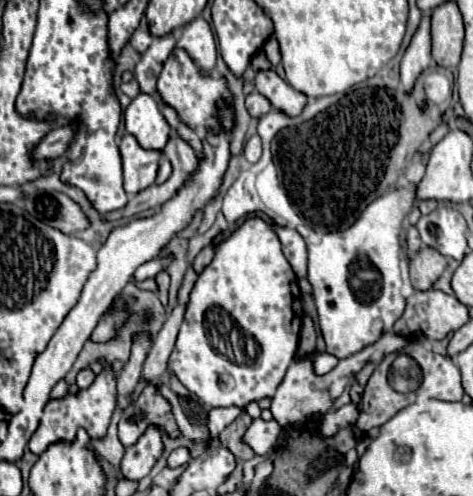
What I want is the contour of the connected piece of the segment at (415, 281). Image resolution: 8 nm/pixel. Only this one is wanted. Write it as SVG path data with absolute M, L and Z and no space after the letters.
M421 248L409 262L409 276L415 290L429 290L447 268L447 258L433 248Z

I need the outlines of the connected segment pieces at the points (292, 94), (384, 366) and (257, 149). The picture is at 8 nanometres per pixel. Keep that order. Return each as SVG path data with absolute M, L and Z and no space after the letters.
M259 70L259 72L255 72L255 88L275 108L279 108L279 110L283 110L283 112L287 112L291 116L297 116L303 110L305 102L307 102L307 98L301 92L293 90L287 82L283 82L277 76L275 70Z
M385 358L373 372L367 382L361 400L361 414L357 420L359 430L371 430L375 426L383 426L389 418L393 418L403 406L407 406L407 398L395 392L387 382L387 370L393 358Z
M255 134L247 140L243 156L247 158L247 162L257 162L261 158L261 138L259 138L259 134Z

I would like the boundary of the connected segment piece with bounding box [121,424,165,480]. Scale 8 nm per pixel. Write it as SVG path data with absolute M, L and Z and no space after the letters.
M155 424L147 426L145 434L133 446L129 446L123 456L123 462L121 462L123 476L131 480L141 480L161 458L163 450L165 446L161 440L161 430Z

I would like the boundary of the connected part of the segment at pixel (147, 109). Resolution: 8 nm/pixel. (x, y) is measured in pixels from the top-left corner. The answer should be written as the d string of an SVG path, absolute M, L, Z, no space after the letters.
M139 94L123 112L125 128L145 150L163 152L169 142L169 124L149 94Z

